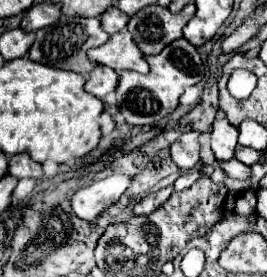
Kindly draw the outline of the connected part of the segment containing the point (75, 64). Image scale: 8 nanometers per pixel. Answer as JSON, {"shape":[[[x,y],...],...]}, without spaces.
{"shape":[[[62,16],[56,24],[36,32],[36,42],[32,44],[28,58],[34,62],[52,66],[52,68],[72,70],[72,72],[78,72],[82,76],[88,76],[96,64],[88,60],[86,52],[90,48],[102,46],[106,40],[108,40],[108,34],[102,30],[100,18],[68,18],[68,16]]]}

